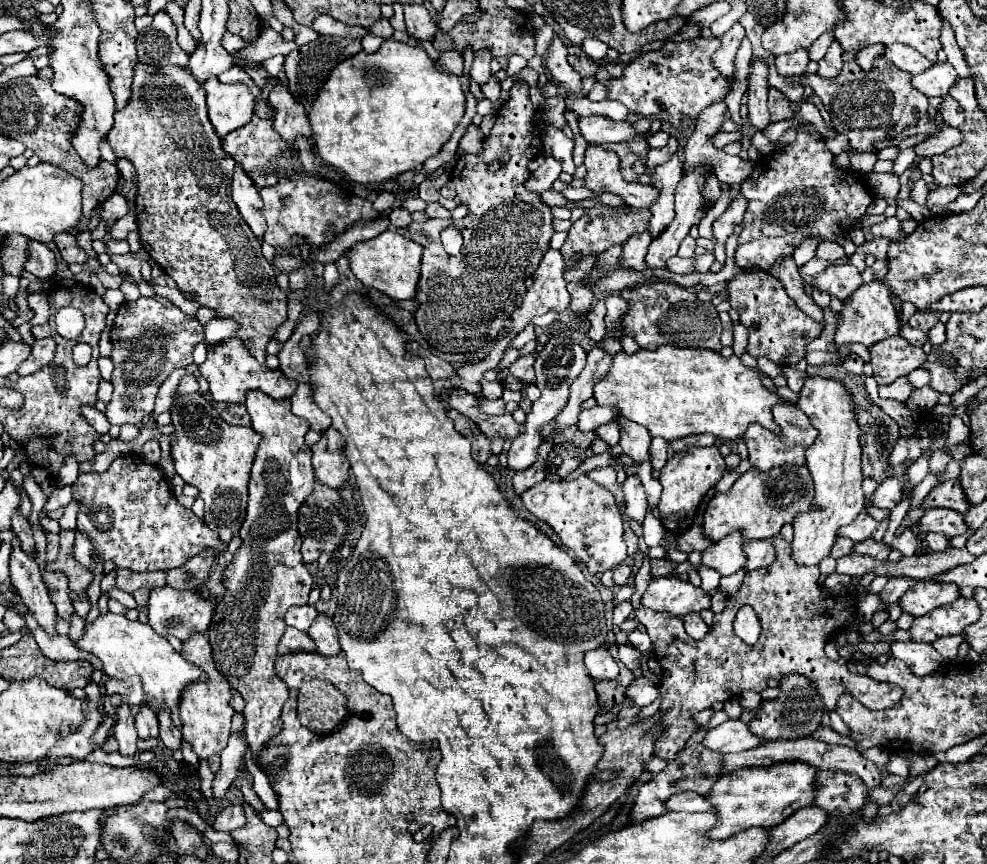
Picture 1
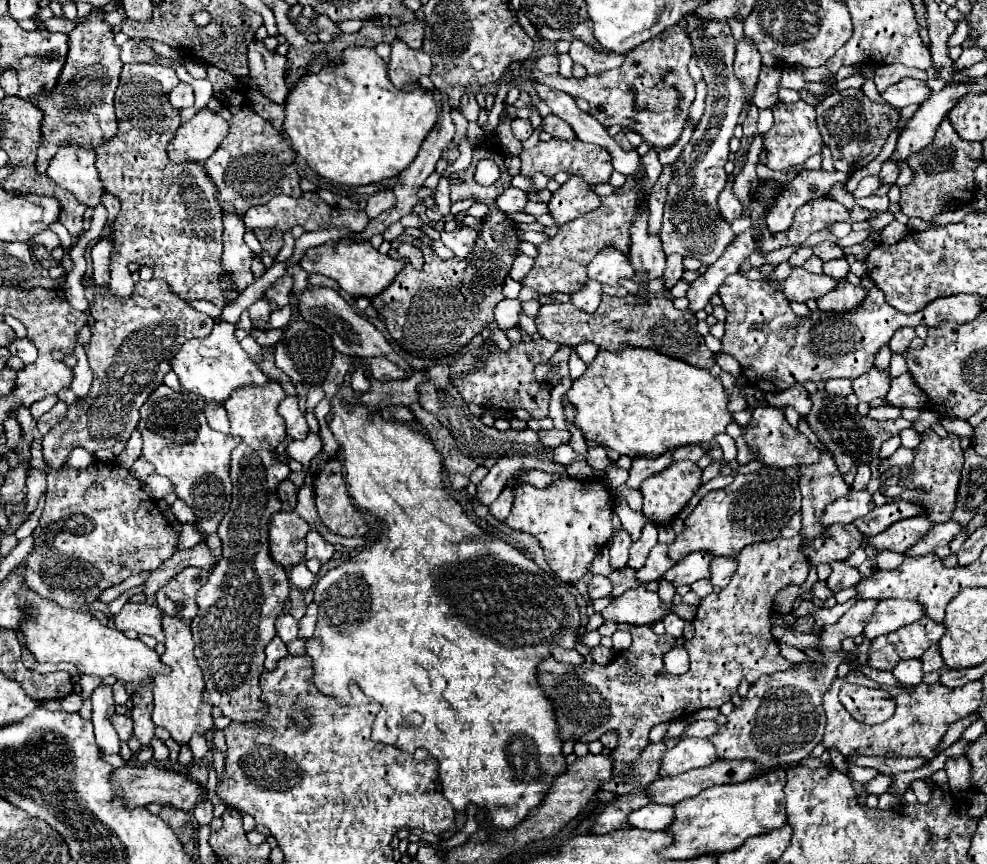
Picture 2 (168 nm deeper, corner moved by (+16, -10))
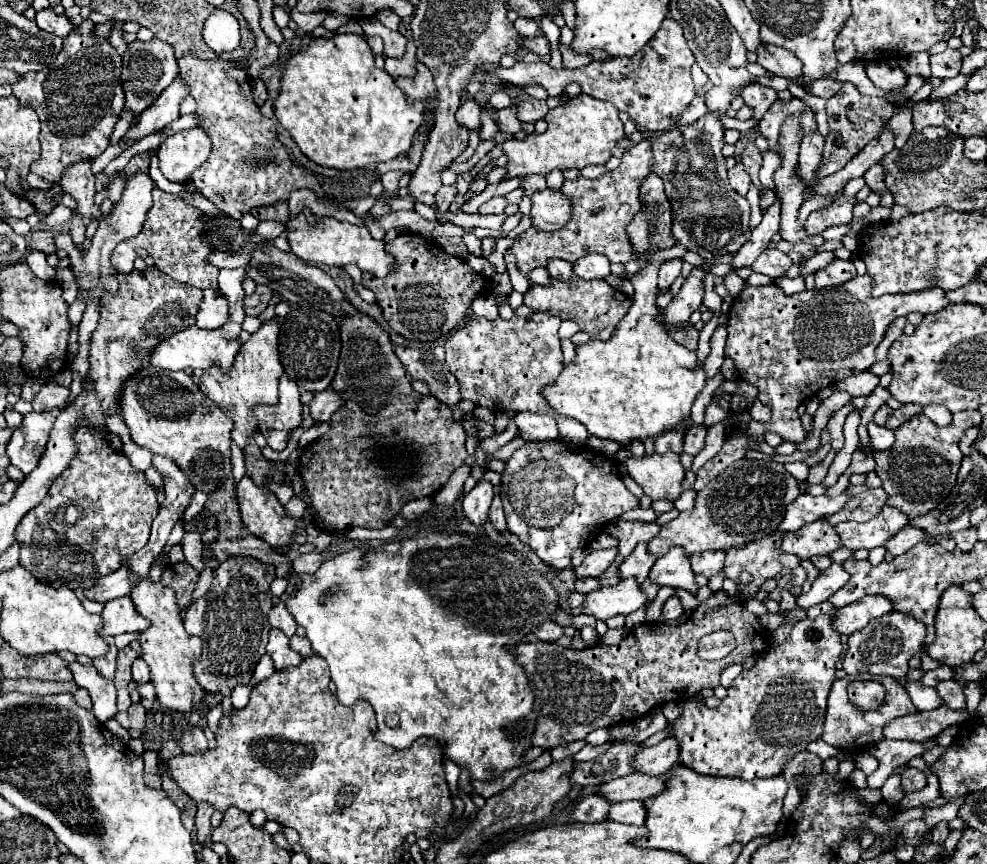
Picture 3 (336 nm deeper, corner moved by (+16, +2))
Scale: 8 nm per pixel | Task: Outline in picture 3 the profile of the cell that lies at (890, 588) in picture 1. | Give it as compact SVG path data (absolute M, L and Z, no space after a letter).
M834 612L818 616L814 620L806 618L792 628L792 634L782 644L768 646L756 660L756 666L744 670L730 686L728 696L718 708L708 710L704 704L688 700L682 708L680 718L668 722L666 730L680 744L680 762L698 774L712 776L734 776L742 780L772 778L782 774L784 764L806 746L822 736L826 698L834 682L836 662L842 654L840 634L830 626Z

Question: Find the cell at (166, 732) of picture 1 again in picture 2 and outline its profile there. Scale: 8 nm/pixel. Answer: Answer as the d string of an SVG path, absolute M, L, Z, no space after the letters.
M150 686L142 688L142 692L134 694L132 698L134 708L132 708L132 720L134 720L134 736L140 740L140 744L148 746L152 736L154 736L154 722L152 722L152 690Z

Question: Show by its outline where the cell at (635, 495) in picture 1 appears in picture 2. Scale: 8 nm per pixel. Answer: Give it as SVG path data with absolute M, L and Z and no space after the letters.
M618 528L612 536L612 544L610 544L610 564L614 568L624 568L628 562L628 552L632 546L632 538L626 532L626 528Z

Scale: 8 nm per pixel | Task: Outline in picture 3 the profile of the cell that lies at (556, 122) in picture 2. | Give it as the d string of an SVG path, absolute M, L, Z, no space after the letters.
M502 82L502 90L512 98L514 108L518 110L518 120L534 124L534 122L542 120L548 114L546 100L536 100L536 98L528 96L522 86L510 86L510 88L506 88L506 86L508 84Z

